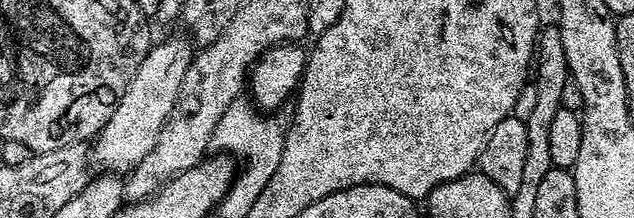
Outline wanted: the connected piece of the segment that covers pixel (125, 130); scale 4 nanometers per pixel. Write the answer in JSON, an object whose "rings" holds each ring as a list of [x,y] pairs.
{"rings":[[[163,40],[147,51],[147,56],[131,75],[129,86],[120,98],[118,106],[113,110],[109,122],[99,131],[93,144],[93,160],[100,164],[100,169],[111,174],[127,174],[138,166],[141,158],[149,154],[153,142],[173,102],[179,93],[181,78],[185,78],[185,70],[189,70],[193,48],[183,40]]]}

